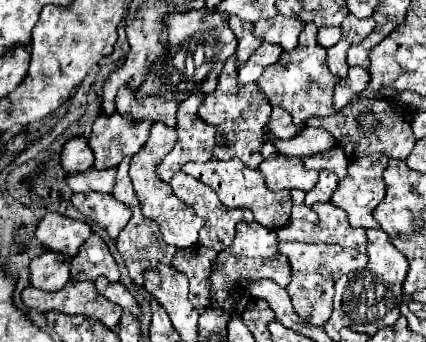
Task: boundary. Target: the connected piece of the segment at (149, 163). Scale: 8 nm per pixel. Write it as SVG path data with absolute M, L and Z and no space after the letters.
M161 122L153 124L151 128L151 134L149 134L149 140L145 142L145 146L141 148L141 152L137 152L133 156L133 162L131 162L131 170L129 170L129 176L131 176L131 182L135 186L135 192L141 200L141 210L143 210L143 216L145 218L151 218L159 224L159 230L163 234L163 240L175 248L189 248L197 242L197 234L199 230L203 228L205 220L199 218L193 208L189 208L187 204L183 204L181 200L177 200L177 196L173 194L173 188L169 184L165 184L163 180L157 178L155 170L159 166L159 162L173 150L173 144L177 142L177 130L175 128L169 128Z

